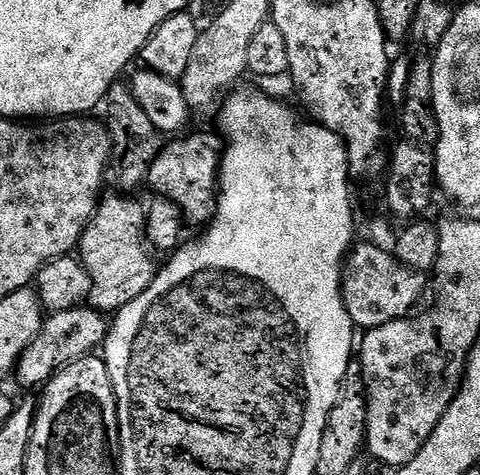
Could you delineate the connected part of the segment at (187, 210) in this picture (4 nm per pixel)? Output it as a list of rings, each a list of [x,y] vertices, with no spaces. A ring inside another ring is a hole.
[[[195,132],[184,140],[175,140],[164,146],[157,154],[147,175],[147,184],[155,196],[172,200],[183,211],[188,225],[210,225],[219,205],[219,166],[224,141],[211,132]]]

